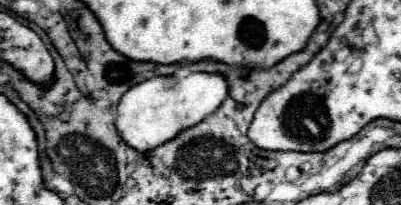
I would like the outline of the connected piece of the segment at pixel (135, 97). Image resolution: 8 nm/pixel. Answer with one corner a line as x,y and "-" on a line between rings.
191,73
189,77
153,77
141,85
133,85
117,105
115,127
121,139
137,149
149,153
159,145
175,139
183,129
189,129
211,115
227,97
227,83
215,73

